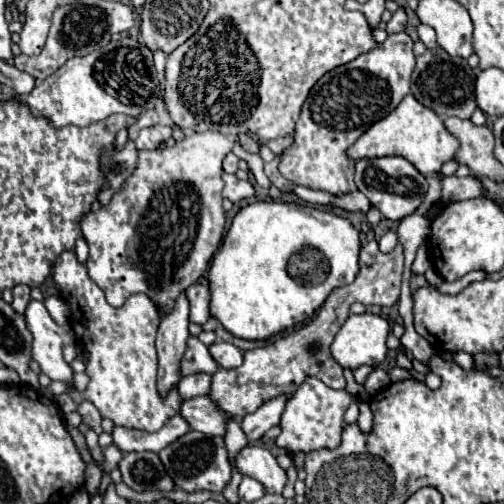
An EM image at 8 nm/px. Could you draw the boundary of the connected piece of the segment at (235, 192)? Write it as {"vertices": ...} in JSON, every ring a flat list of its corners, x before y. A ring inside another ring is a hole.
{"vertices":[[228,173,222,175,222,181,224,181,222,195,226,199,230,199,232,203,248,199,248,197,254,197,254,187,252,187,250,181,240,181,236,175,228,175]]}

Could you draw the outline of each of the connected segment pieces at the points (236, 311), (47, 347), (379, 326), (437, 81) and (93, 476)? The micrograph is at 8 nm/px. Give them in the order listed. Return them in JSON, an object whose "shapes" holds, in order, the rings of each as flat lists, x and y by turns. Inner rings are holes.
{"shapes":[[[256,201,246,205,236,213,208,269,212,293,210,315,234,337,266,341,312,317,332,289,352,283,360,269,360,249,358,231,348,219,336,213,282,201]],[[30,301,24,317,26,317,28,329,34,335,32,359,40,365,42,373,46,373,52,381,64,381,68,389,76,389,74,371,62,357,64,345,74,343,72,327,58,325,50,317,42,301]],[[374,313,350,315,334,343,330,345,332,357,342,369,356,371,362,365,382,363,386,357,386,337,390,333,390,325,386,319]],[[444,49,426,51,424,55,416,57,416,67,412,73,412,95,426,107,430,107,440,117,458,117,470,119,472,113,478,109,474,99,474,73,466,65,464,59,450,57]],[[86,463,86,483,84,483,84,487,86,487,90,499,96,495,98,487,100,487,100,479,102,479,100,467,96,463]]]}

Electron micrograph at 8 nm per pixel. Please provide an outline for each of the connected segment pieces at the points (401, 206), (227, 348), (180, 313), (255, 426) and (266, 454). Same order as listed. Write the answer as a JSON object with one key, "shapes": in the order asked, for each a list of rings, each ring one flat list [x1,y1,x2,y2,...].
{"shapes":[[[392,155,392,157,360,159,356,163,356,187,370,199,374,207,380,209,380,213,386,219,400,221,406,215,414,213,416,207,422,203,428,191,428,181,408,159,400,155]],[[216,341,212,343,210,347,210,353,214,357,214,361,224,367,224,369,236,369,240,367,240,361,242,361,242,351,238,347,234,347,232,343,226,343,226,341]],[[180,295,176,299,174,311,170,315,162,315,156,349,158,349,158,393,166,397,182,379,180,361,184,357,184,349,188,347,188,299]],[[286,395,272,397,272,401,266,401,260,409,242,419,242,429,248,435,248,441,258,441,270,427,280,423,286,401,288,401]],[[246,445,234,459,234,467,264,485,268,493,282,493,286,471,276,463,276,457,264,445]]]}

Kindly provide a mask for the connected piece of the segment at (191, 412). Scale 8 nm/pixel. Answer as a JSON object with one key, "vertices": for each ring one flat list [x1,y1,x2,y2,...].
{"vertices":[[202,395,202,397,184,401,180,413,190,423,192,429,196,429,204,435,212,435,212,437,216,437,216,435,224,437,226,425,232,419,232,417,228,417,228,413,220,413,218,405,212,401,210,395]]}

